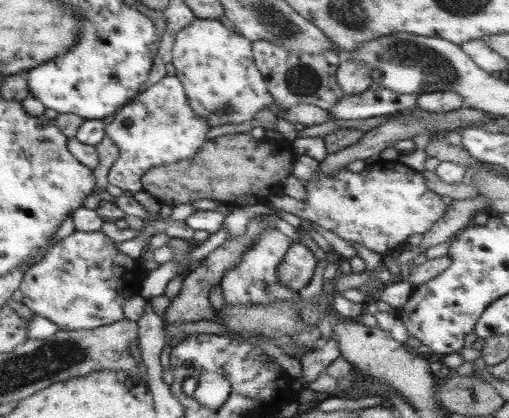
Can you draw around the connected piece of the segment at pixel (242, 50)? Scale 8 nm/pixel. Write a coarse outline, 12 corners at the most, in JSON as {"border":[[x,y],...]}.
{"border":[[216,19],[175,34],[169,68],[209,128],[262,108],[306,127],[338,119],[278,106],[251,43]]}

